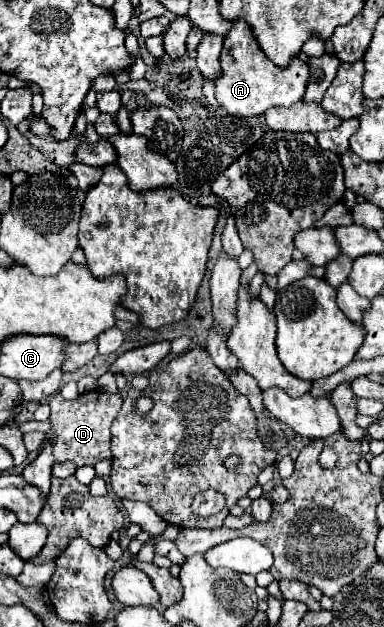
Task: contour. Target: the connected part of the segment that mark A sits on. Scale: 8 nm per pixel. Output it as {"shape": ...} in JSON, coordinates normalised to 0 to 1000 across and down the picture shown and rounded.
{"shape":[[[615,32],[604,35],[604,48],[599,54],[583,61],[583,77],[578,77],[578,89],[573,89],[573,102],[578,102],[578,124],[563,128],[563,159],[568,166],[594,175],[599,182],[609,185],[625,185],[625,188],[656,188],[656,185],[677,185],[688,182],[698,172],[714,172],[714,169],[760,169],[771,163],[781,163],[792,156],[792,147],[797,147],[797,137],[807,131],[807,108],[797,99],[786,99],[781,93],[766,93],[755,99],[755,108],[734,112],[724,108],[719,102],[708,102],[693,86],[672,77],[646,38],[635,32]]]}

